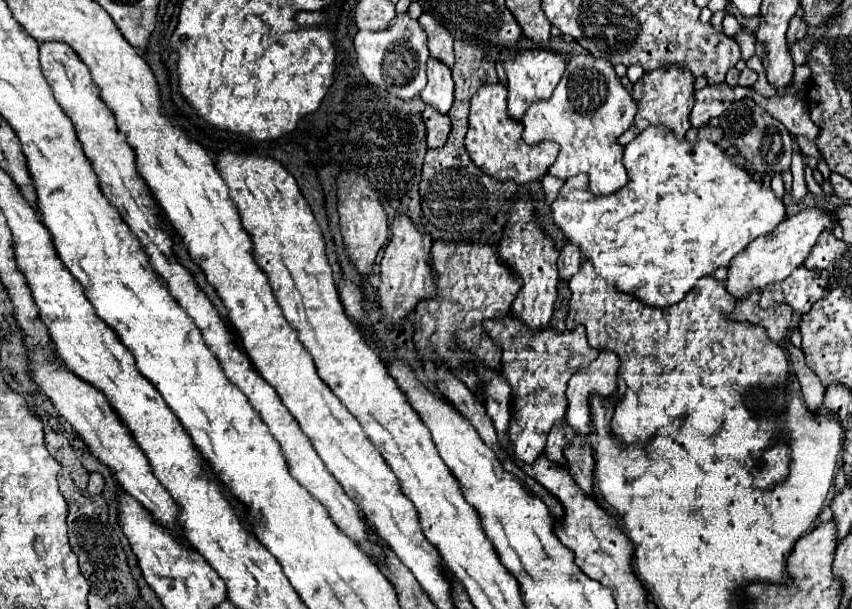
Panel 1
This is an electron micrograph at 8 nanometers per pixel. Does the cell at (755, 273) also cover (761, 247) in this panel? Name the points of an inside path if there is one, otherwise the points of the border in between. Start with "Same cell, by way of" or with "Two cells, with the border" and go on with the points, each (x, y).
Same cell, by way of (753, 261)

